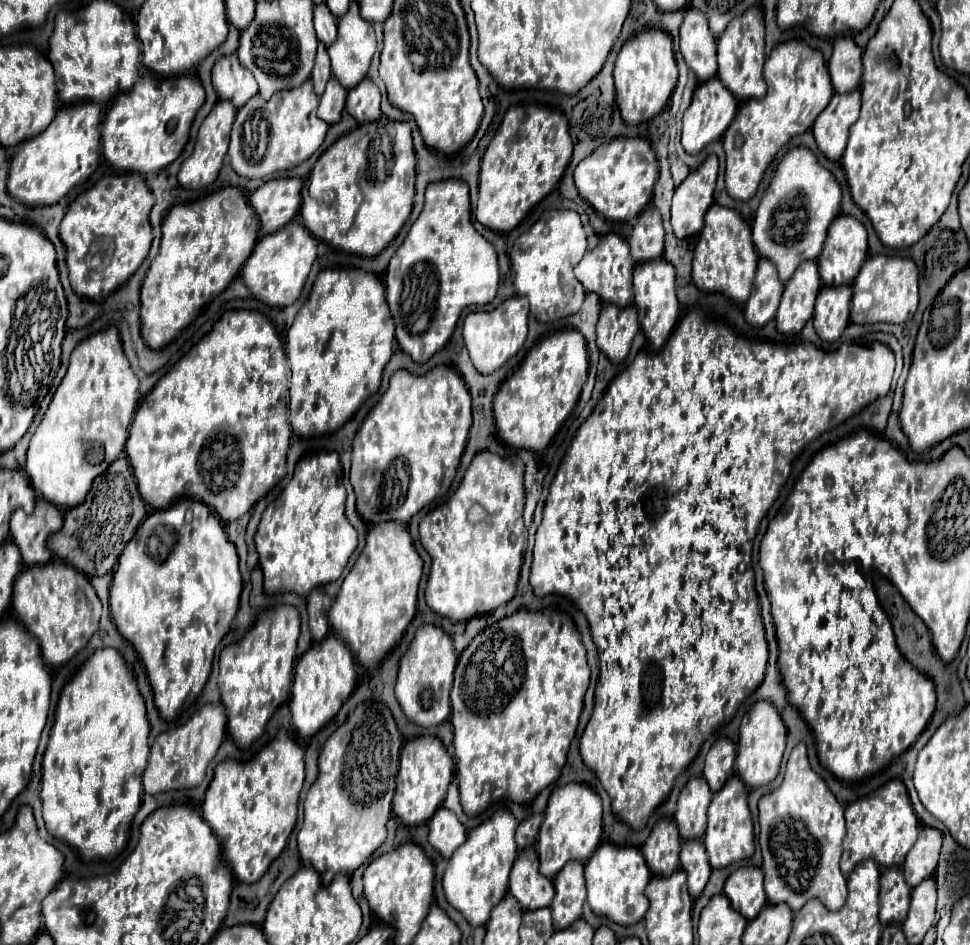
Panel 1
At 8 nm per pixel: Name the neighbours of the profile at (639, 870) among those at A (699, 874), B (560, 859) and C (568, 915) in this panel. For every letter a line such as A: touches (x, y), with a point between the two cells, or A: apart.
A: apart
B: touches (593, 852)
C: touches (585, 883)

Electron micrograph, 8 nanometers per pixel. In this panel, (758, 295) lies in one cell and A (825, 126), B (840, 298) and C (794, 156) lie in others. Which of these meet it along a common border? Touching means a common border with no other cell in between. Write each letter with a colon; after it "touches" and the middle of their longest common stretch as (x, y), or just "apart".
A: apart
B: apart
C: touches (775, 268)

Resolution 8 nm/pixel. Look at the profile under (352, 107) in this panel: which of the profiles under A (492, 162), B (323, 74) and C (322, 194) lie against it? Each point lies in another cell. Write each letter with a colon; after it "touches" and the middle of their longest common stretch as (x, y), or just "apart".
A: apart
B: apart
C: touches (370, 122)

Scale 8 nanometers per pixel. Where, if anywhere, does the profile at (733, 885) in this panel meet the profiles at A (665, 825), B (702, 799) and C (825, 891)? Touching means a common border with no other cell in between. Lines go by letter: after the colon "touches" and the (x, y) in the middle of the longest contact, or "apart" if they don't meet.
A: apart
B: apart
C: touches (763, 885)

